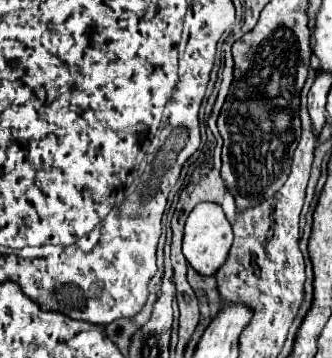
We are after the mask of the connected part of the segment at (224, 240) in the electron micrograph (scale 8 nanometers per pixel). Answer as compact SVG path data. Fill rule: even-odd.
M199 203L185 221L185 237L183 237L183 255L187 263L201 275L213 275L223 261L227 259L227 253L233 243L233 231L231 223L227 221L221 205L217 203Z

